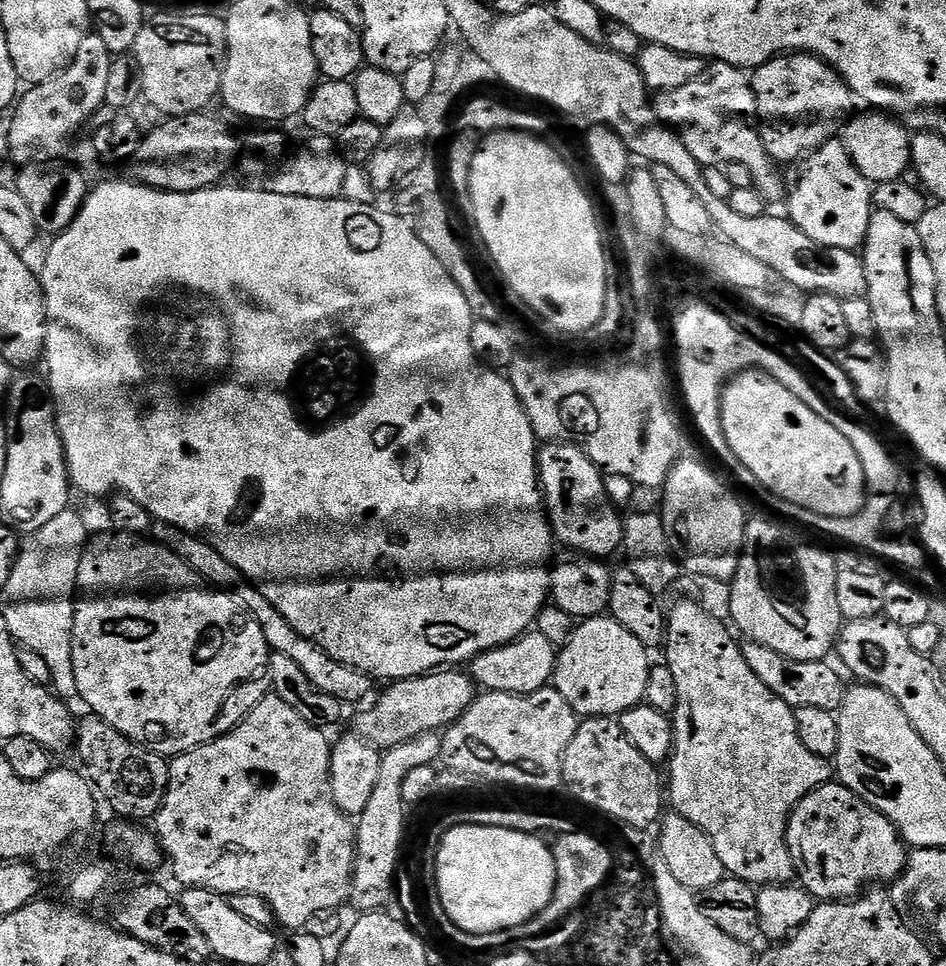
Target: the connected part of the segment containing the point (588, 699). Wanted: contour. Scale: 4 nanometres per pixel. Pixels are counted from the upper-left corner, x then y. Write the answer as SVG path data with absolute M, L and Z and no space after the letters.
M601 614L575 625L572 637L567 644L559 649L556 657L556 670L554 673L554 687L556 691L562 694L562 698L566 698L566 702L575 710L577 717L580 718L616 718L628 711L629 708L637 707L645 699L648 690L648 674L650 671L650 663L648 664L649 649L642 646L642 642L638 642L638 638L634 638L634 634L630 634L630 630L626 630L617 620L609 618L607 615Z

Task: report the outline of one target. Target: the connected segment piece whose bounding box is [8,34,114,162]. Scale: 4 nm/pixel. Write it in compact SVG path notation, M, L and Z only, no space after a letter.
M89 34L82 42L78 54L64 71L52 79L29 87L15 105L16 117L8 124L8 151L11 159L28 162L39 152L52 148L53 157L60 158L68 148L68 139L95 114L105 107L106 81L110 78L114 57L106 50L106 42Z

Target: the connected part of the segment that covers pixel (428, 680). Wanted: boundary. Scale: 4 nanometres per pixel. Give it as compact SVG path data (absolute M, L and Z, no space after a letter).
M433 670L422 676L413 676L411 680L397 680L389 683L388 688L376 700L376 705L360 720L359 735L381 750L397 748L408 740L415 740L424 732L444 730L456 723L472 705L478 688L471 675L460 673L460 670Z

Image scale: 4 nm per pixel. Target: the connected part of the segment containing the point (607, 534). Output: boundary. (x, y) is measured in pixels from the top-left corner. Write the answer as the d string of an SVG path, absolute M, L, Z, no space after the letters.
M548 442L539 449L538 471L543 499L548 500L548 512L555 539L569 544L580 554L592 558L608 558L625 539L626 524L606 494L605 473L585 454L567 442Z

